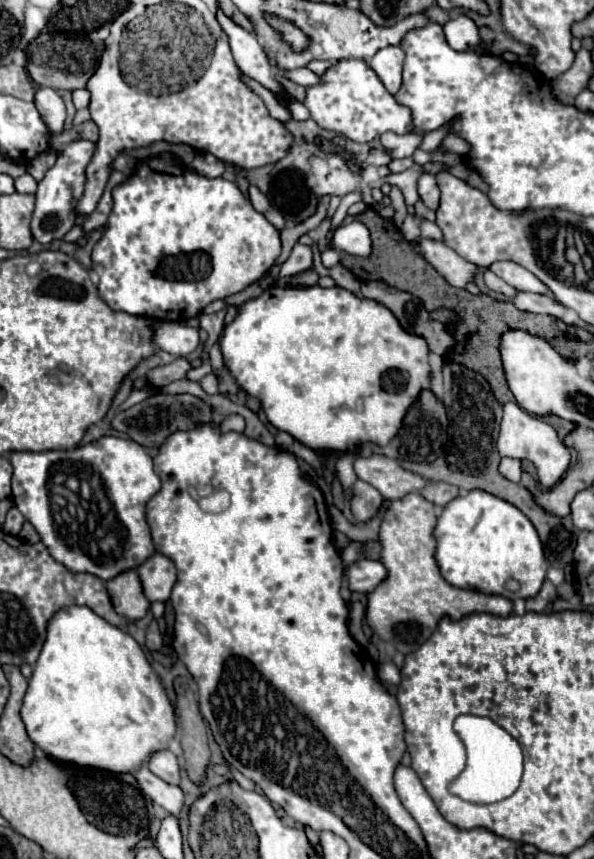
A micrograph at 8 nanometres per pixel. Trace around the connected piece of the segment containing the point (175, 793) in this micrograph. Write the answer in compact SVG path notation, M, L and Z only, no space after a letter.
M141 767L137 773L135 773L143 793L147 797L153 799L153 803L161 805L163 809L167 809L171 815L179 817L181 809L183 809L183 791L177 787L177 785L169 785L165 781L161 781L157 775L153 775L147 767Z

